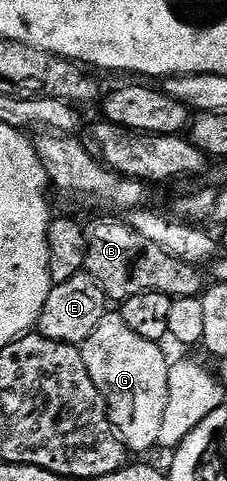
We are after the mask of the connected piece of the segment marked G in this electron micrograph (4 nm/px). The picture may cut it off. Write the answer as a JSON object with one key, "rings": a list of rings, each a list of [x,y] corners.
{"rings":[[[107,314],[100,318],[100,326],[92,330],[92,334],[80,346],[84,366],[88,366],[88,374],[92,382],[96,382],[96,390],[106,403],[106,415],[110,418],[110,424],[118,433],[118,439],[126,446],[127,453],[150,452],[159,447],[160,425],[164,423],[164,409],[168,406],[168,374],[170,373],[171,361],[166,360],[162,353],[161,343],[140,338],[132,329],[124,323],[120,314]]]}

